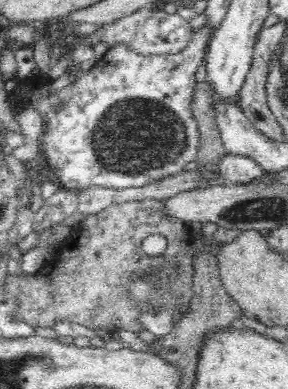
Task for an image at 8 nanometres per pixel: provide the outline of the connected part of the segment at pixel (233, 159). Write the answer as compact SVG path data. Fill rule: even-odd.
M229 155L222 157L219 165L220 175L228 185L246 184L260 178L264 169L249 157Z

